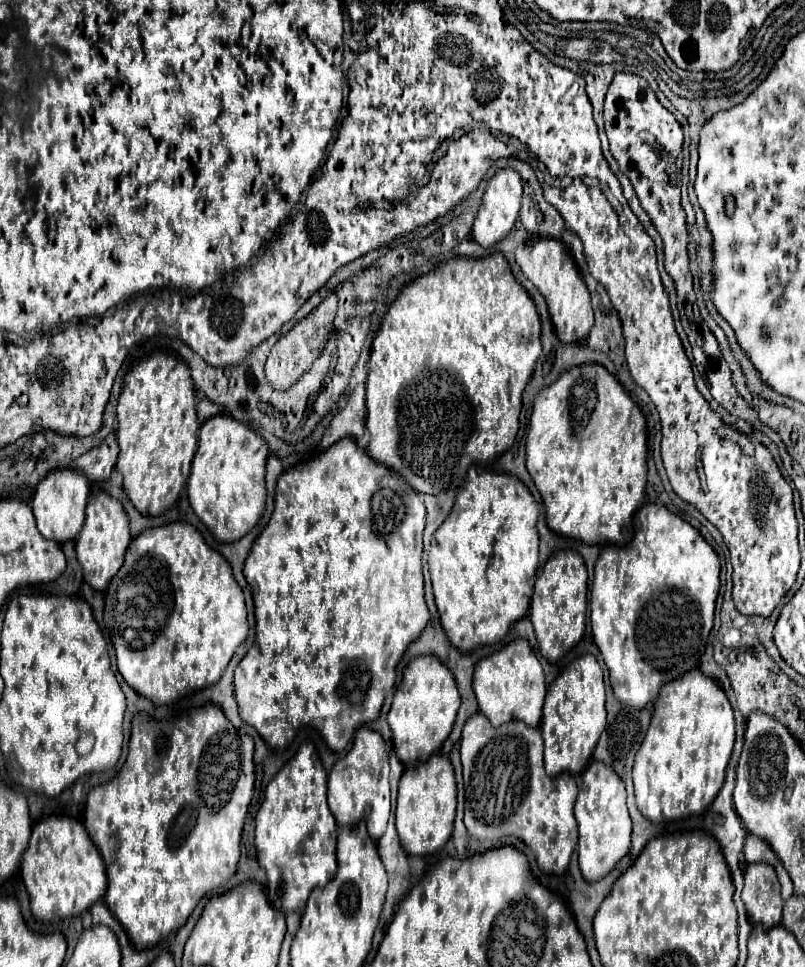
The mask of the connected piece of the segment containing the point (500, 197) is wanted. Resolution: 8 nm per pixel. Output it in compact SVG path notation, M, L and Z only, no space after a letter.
M513 168L497 170L489 178L487 188L483 192L481 206L479 206L479 212L473 222L473 240L477 244L481 244L483 248L489 248L489 246L497 244L499 240L503 240L509 234L509 230L513 228L519 208L521 208L521 176L519 176L519 172Z

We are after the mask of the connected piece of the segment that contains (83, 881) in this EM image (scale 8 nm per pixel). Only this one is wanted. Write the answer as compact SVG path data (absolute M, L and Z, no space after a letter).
M53 814L53 816L39 820L33 826L29 846L23 852L23 860L21 860L21 876L23 876L25 888L31 898L31 912L37 920L43 920L43 922L77 916L83 910L87 910L89 906L93 906L95 902L99 902L107 890L105 862L103 862L97 846L91 842L85 826L77 818L71 818L71 816Z

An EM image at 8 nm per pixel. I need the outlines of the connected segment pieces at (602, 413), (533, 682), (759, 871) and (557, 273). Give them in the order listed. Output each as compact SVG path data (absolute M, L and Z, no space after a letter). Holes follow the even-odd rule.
M573 366L535 394L525 450L527 470L541 492L551 532L587 544L607 540L623 546L631 540L631 518L643 502L647 482L647 424L639 406L635 406L623 386L603 366ZM591 392L597 398L595 406L591 406Z
M515 638L491 656L481 658L473 670L473 690L479 710L487 714L493 726L501 726L503 722L511 720L521 720L527 726L539 726L547 688L541 664L533 654L527 638Z
M767 862L749 864L745 870L745 886L741 898L751 922L761 926L777 926L781 922L781 886L775 868Z
M533 238L525 244L521 244L517 248L515 256L517 256L517 262L519 262L523 274L543 294L559 340L565 344L583 342L593 326L591 296L589 296L589 290L587 290L587 286L575 266L575 260L571 258L571 254L563 246L563 242L559 242L555 238Z

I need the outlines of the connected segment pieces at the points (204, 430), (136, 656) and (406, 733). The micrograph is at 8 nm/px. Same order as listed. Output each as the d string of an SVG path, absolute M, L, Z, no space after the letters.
M213 416L201 426L191 476L187 480L187 494L193 512L219 542L235 542L259 522L265 510L267 456L267 442L231 416Z
M171 522L143 530L131 540L123 568L105 592L105 630L117 654L123 680L155 706L171 704L189 690L215 684L227 668L237 646L247 638L247 610L243 590L233 578L229 562L211 550L195 526Z
M435 656L413 658L403 672L403 680L397 686L393 706L389 710L389 726L399 760L405 764L413 764L417 760L423 762L439 750L453 728L459 706L461 696L451 670Z

